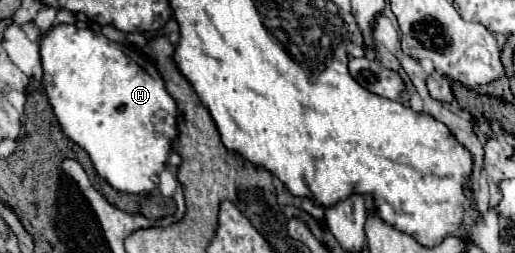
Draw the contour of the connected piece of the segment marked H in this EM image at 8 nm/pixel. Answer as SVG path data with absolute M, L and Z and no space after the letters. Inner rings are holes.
M78 25L52 27L48 35L40 37L40 55L46 95L58 117L58 123L64 135L90 155L98 175L120 193L150 195L152 191L156 191L152 177L160 175L166 169L168 155L178 137L176 101L168 95L166 83L160 77L158 69L144 55L138 57L136 51L106 39L102 33L96 33L90 27Z

